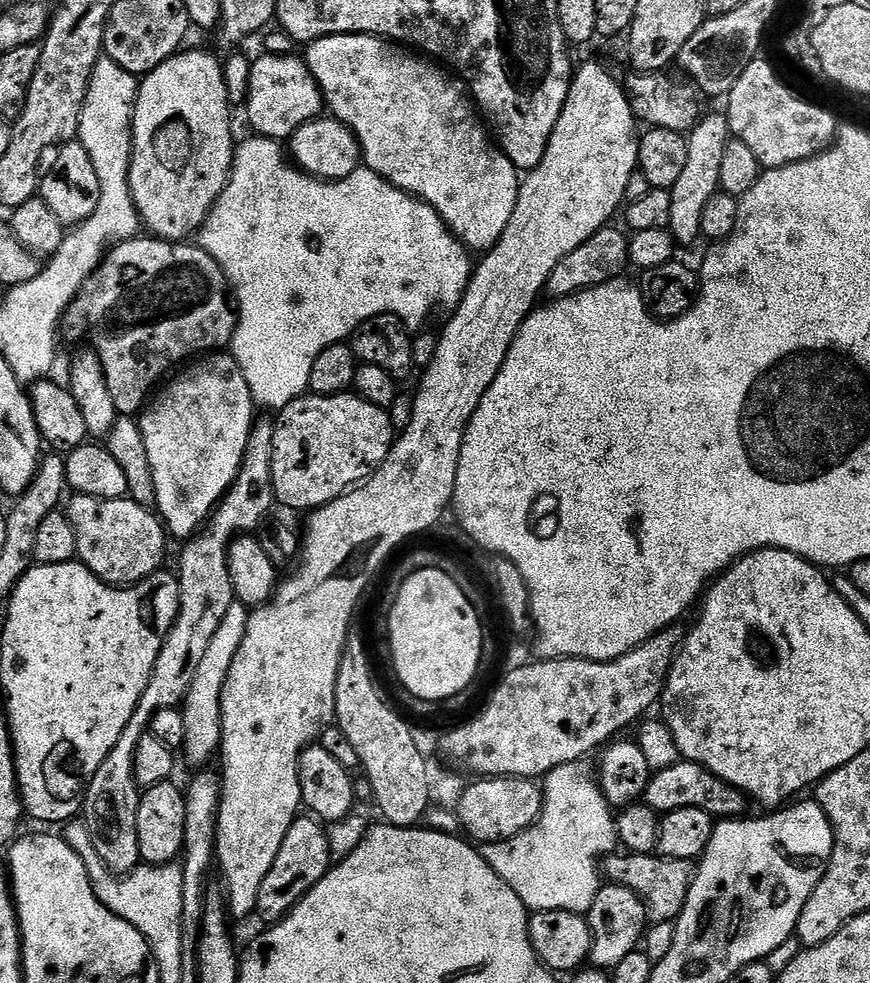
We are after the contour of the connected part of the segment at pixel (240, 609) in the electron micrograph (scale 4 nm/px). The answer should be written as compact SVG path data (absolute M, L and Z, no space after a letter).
M234 600L222 618L222 623L218 626L218 631L214 638L210 640L210 645L206 648L205 657L202 658L198 672L194 676L194 682L185 696L182 705L182 716L185 724L185 740L182 747L187 762L193 768L203 767L211 757L219 751L221 740L221 694L222 686L225 685L226 676L230 670L230 662L237 654L238 646L242 644L245 637L246 626L250 610L247 605Z

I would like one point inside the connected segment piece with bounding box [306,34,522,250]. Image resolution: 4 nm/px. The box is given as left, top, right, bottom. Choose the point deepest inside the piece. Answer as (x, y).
(417, 128)

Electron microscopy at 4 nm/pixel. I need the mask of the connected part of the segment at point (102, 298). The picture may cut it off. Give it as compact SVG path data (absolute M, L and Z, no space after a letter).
M140 239L117 243L101 259L99 268L84 281L79 294L72 299L72 305L64 311L62 321L63 331L68 331L72 340L80 340L92 331L90 344L104 367L105 380L110 386L117 413L131 417L145 407L150 393L169 375L167 372L172 364L227 349L232 343L238 319L226 274L203 248L192 242Z

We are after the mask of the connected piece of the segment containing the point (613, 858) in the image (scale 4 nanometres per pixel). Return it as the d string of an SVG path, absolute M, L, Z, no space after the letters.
M613 854L603 861L602 872L611 883L621 884L643 900L648 919L652 924L666 924L675 921L688 897L692 885L694 864L691 860L671 860L668 856L653 854L638 856L635 854Z

